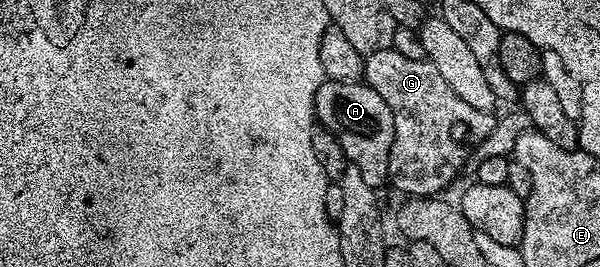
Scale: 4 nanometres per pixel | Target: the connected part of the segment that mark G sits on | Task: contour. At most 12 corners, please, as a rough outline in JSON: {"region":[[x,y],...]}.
{"region":[[365,56],[395,117],[389,183],[437,197],[493,128],[429,60]]}

